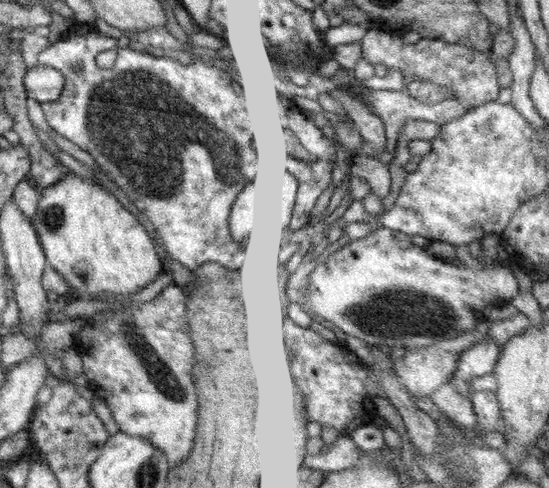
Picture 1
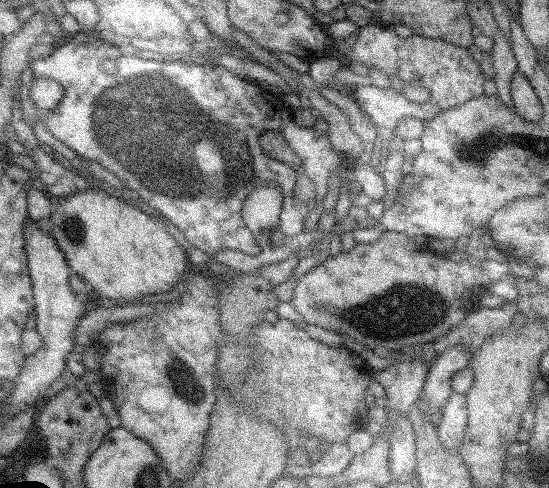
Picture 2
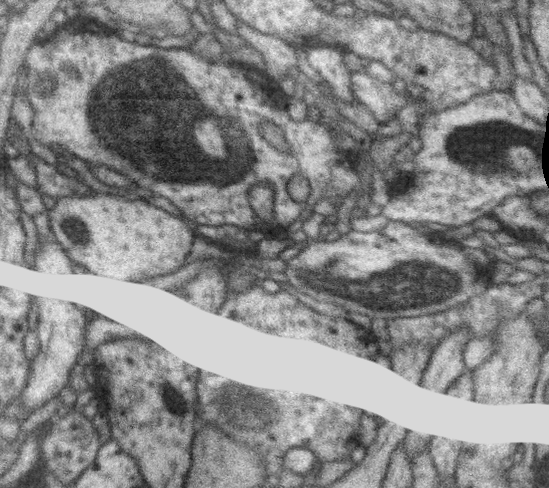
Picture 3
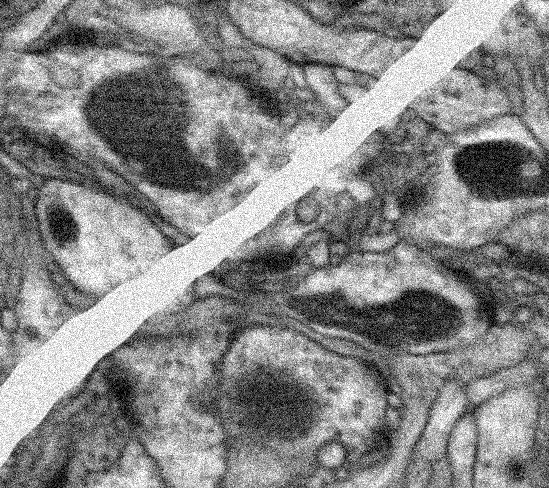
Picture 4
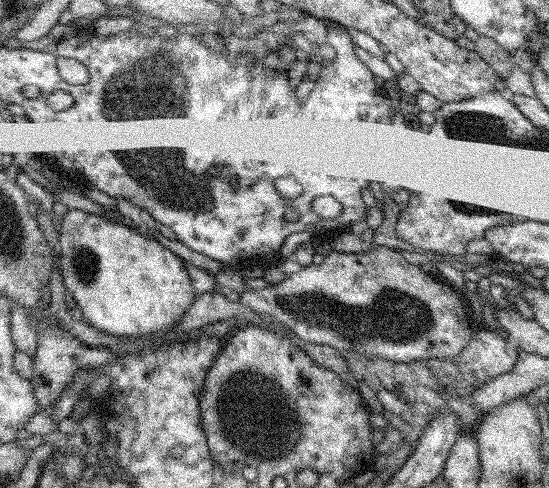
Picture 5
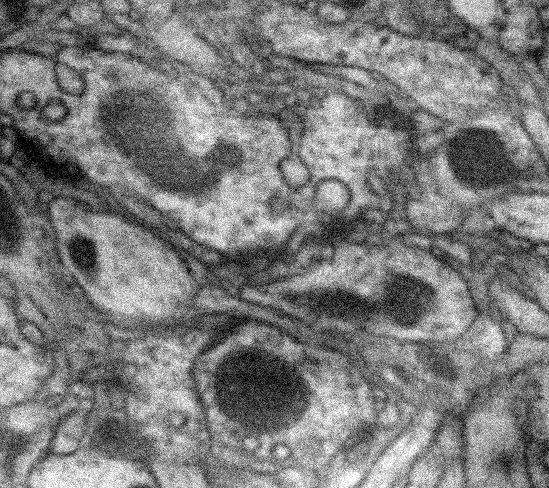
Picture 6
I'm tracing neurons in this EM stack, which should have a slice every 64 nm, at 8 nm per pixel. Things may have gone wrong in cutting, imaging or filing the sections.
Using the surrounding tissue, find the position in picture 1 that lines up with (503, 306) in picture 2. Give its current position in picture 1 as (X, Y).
(522, 317)

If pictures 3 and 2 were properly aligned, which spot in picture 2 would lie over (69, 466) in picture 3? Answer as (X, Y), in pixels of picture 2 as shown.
(73, 447)

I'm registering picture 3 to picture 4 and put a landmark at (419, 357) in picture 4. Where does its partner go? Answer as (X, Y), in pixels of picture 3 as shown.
(413, 319)

